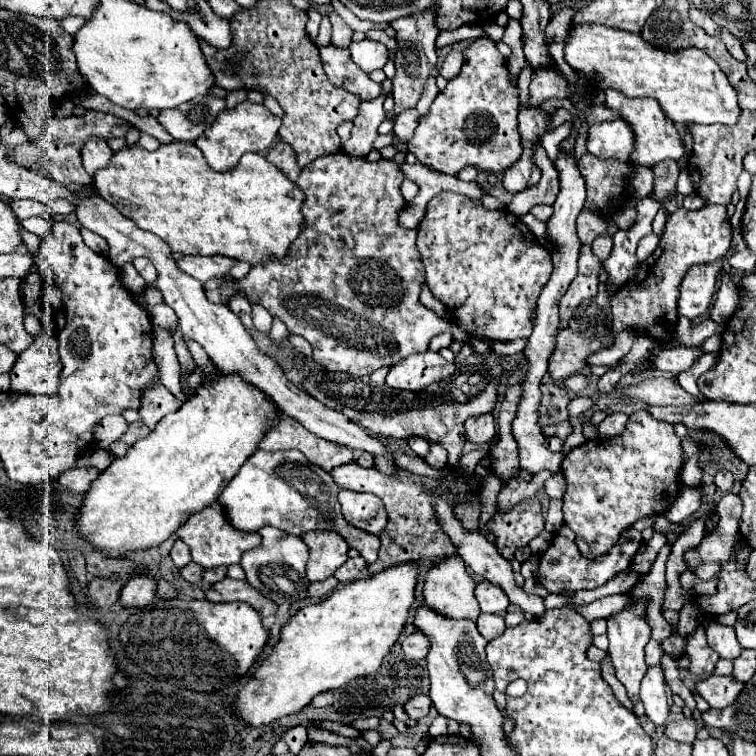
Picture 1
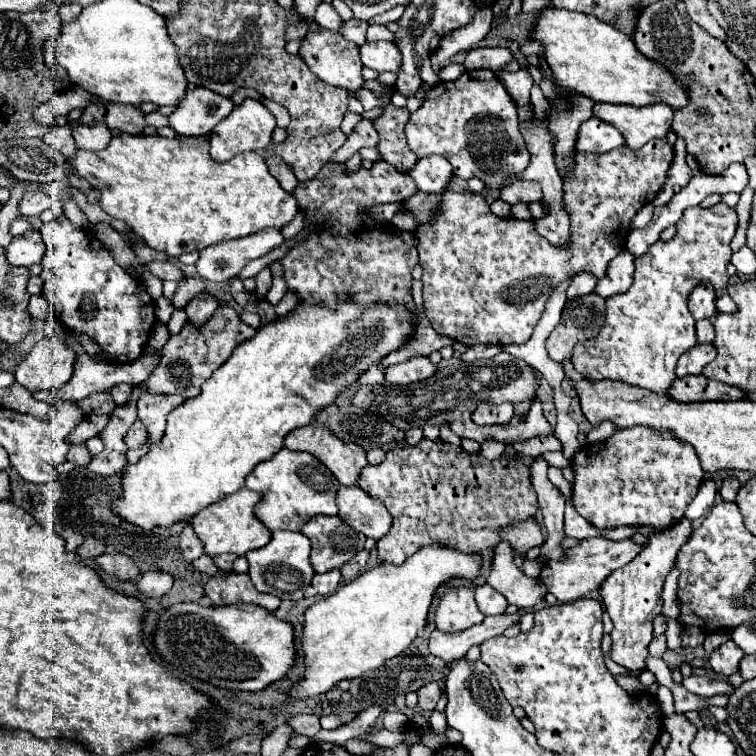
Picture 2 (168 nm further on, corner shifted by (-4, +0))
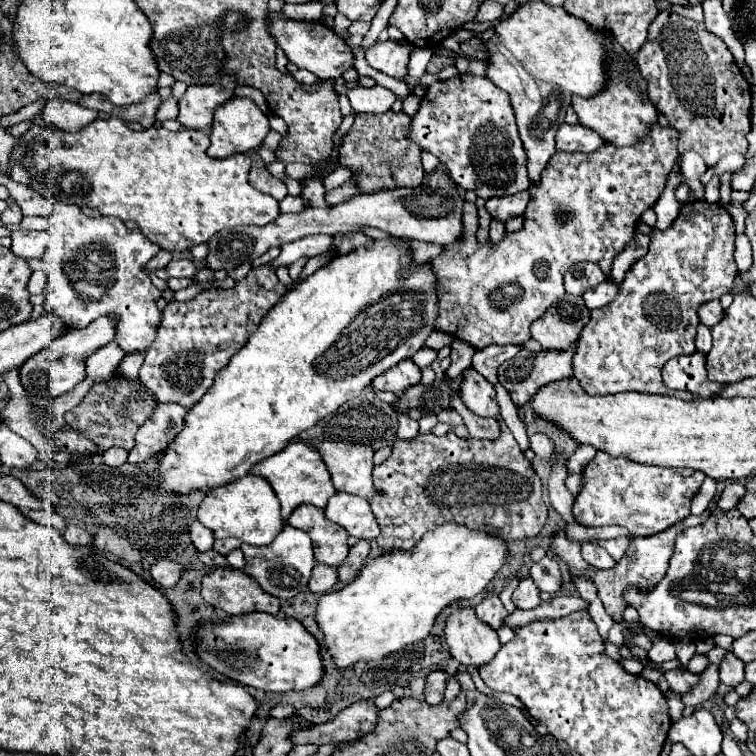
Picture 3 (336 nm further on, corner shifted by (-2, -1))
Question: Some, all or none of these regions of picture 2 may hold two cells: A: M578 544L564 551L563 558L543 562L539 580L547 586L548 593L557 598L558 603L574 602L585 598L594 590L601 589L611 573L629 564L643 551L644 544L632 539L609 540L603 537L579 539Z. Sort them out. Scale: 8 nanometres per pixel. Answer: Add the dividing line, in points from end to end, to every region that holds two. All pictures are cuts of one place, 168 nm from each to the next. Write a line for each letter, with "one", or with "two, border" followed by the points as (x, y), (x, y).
A: one

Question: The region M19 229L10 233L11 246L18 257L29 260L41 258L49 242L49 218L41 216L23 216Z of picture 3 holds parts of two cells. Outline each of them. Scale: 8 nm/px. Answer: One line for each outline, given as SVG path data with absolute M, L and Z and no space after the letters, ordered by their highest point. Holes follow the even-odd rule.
M23 216L19 224L20 229L26 230L48 230L49 218L41 216Z
M15 229L10 233L10 249L25 260L41 258L49 242L49 237L48 230Z

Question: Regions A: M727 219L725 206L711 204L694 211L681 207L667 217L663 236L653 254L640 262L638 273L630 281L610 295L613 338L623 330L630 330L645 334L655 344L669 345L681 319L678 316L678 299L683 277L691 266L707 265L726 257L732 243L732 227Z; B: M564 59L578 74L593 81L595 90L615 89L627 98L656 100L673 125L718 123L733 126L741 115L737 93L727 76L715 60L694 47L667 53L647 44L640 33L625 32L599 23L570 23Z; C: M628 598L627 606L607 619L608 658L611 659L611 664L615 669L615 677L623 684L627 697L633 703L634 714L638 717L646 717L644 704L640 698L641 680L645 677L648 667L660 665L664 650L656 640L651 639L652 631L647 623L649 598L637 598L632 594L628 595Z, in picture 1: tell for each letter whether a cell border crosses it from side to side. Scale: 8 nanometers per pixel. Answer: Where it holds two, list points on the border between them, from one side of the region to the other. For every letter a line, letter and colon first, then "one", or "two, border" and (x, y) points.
A: one
B: one
C: two, border (650, 638), (644, 648), (644, 660), (648, 666)

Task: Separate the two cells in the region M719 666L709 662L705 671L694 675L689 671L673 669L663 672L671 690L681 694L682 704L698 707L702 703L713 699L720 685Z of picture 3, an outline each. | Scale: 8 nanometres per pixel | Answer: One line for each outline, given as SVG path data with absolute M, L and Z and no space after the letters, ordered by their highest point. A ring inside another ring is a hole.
M709 662L705 671L698 675L697 685L691 688L691 691L681 694L682 704L696 708L713 699L720 685L719 666Z
M673 669L672 671L663 672L663 677L667 680L671 690L683 694L683 692L691 691L698 682L698 675L694 675L689 671L681 669Z

